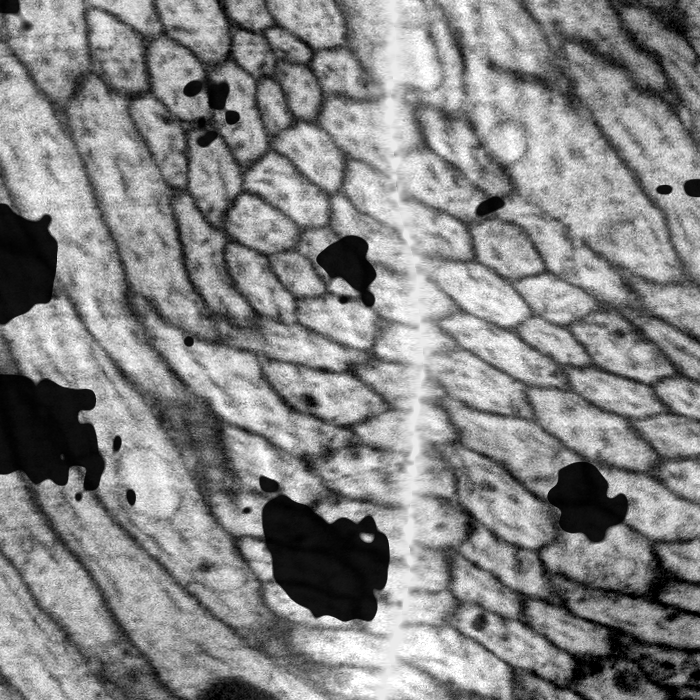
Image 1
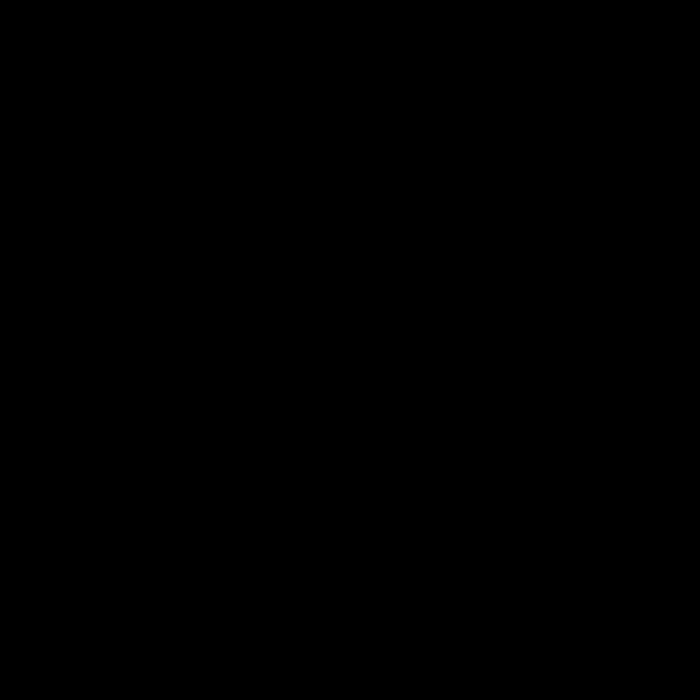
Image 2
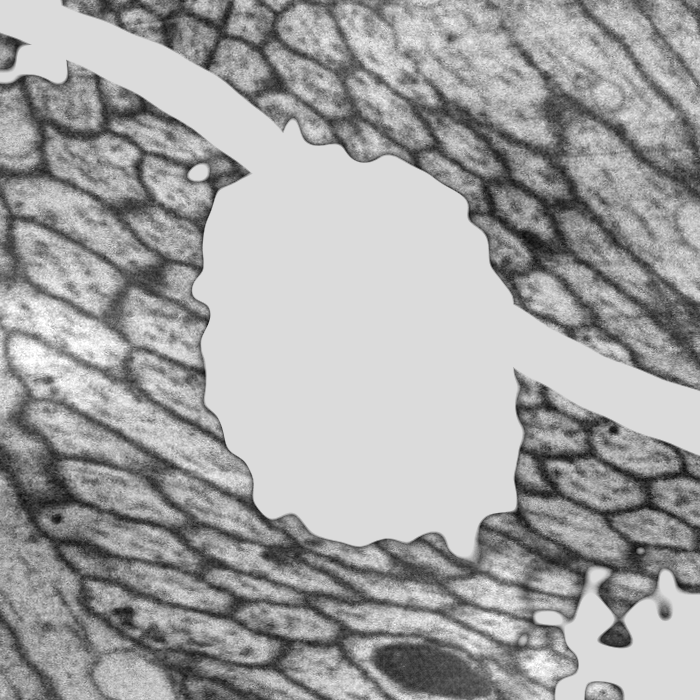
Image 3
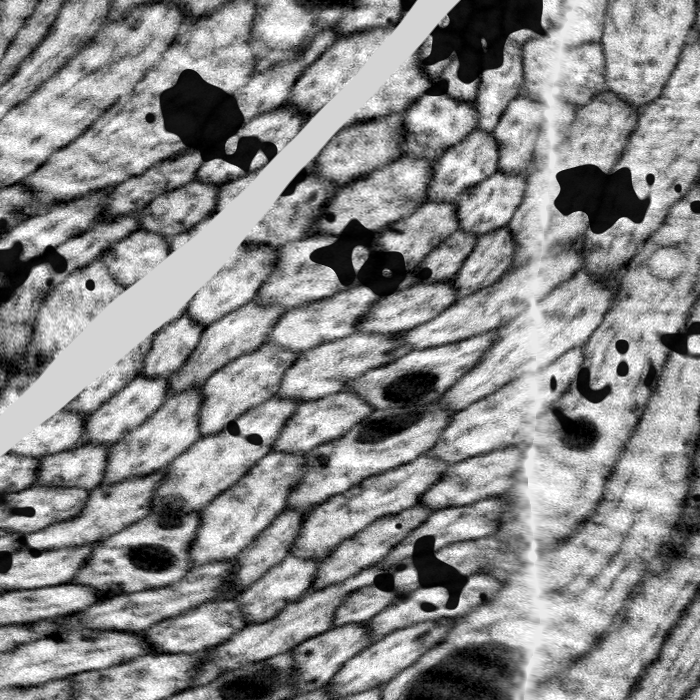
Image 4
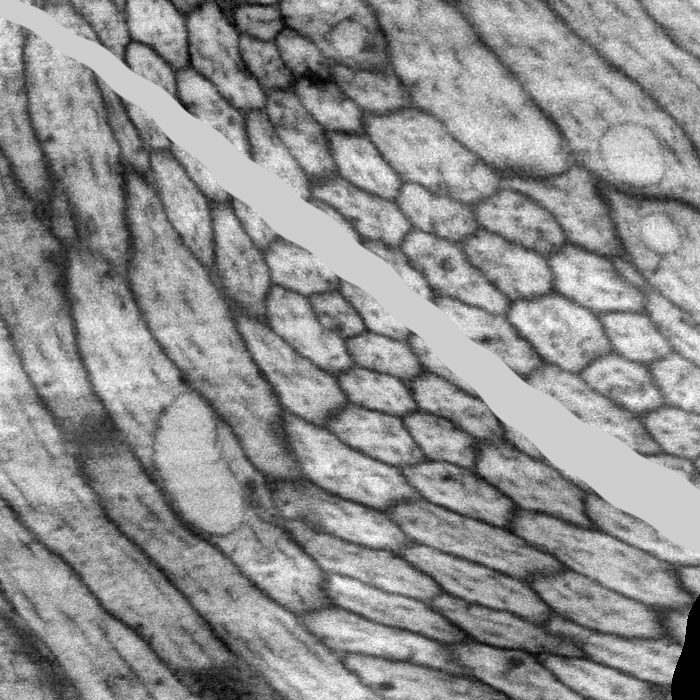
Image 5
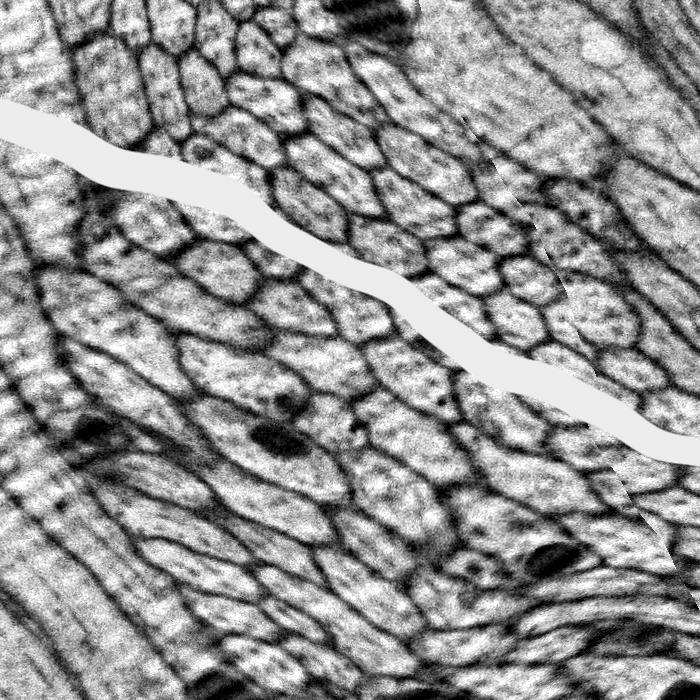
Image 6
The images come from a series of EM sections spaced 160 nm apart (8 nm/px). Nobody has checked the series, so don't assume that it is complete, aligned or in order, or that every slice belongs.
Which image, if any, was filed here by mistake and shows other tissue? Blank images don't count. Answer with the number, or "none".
none

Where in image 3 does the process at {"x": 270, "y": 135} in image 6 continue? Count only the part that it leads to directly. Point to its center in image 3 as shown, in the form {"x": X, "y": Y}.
{"x": 157, "y": 136}

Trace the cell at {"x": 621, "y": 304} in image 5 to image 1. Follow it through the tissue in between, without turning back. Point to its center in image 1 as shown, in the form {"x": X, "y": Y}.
{"x": 507, "y": 250}

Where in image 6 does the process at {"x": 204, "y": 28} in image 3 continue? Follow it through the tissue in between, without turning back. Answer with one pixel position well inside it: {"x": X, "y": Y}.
{"x": 206, "y": 92}

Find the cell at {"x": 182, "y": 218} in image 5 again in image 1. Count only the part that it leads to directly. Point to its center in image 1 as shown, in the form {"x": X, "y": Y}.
{"x": 162, "y": 132}

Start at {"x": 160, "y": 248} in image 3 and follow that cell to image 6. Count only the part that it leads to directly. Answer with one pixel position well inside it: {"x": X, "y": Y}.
{"x": 223, "y": 270}

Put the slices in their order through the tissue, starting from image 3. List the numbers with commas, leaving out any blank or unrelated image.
3, 6, 4, 1, 5

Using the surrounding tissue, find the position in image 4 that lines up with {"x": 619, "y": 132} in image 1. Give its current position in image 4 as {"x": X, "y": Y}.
{"x": 67, "y": 127}

